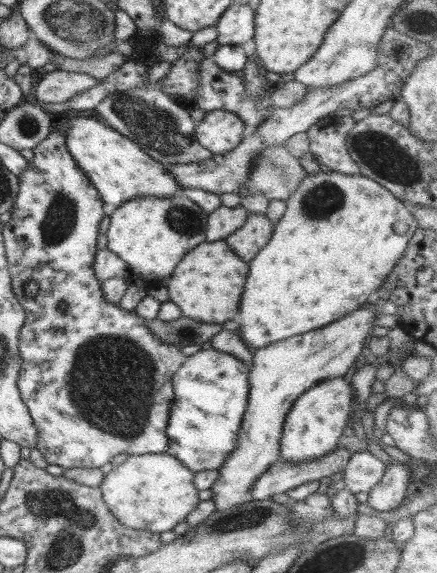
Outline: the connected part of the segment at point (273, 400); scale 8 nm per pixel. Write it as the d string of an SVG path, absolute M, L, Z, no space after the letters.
M364 303L356 311L327 326L268 344L253 350L249 368L250 384L248 403L236 447L217 470L219 478L213 483L212 501L216 511L227 511L253 502L252 488L256 480L275 462L281 459L280 440L283 434L285 415L292 404L309 387L327 379L344 376L356 357L362 353L364 339L375 326L374 304Z

